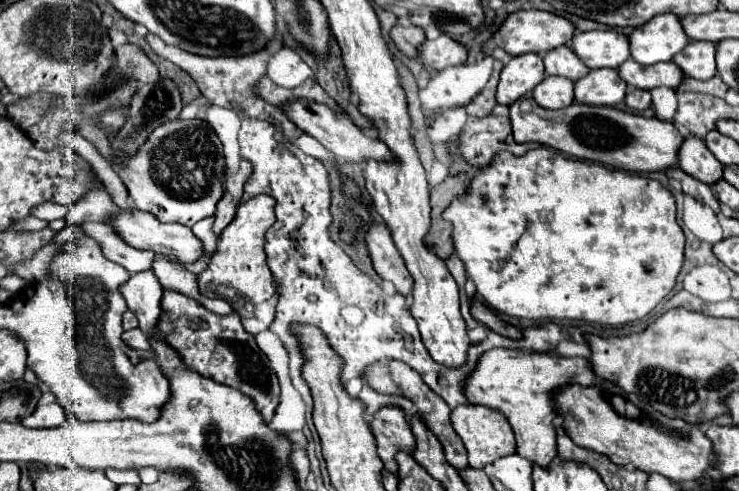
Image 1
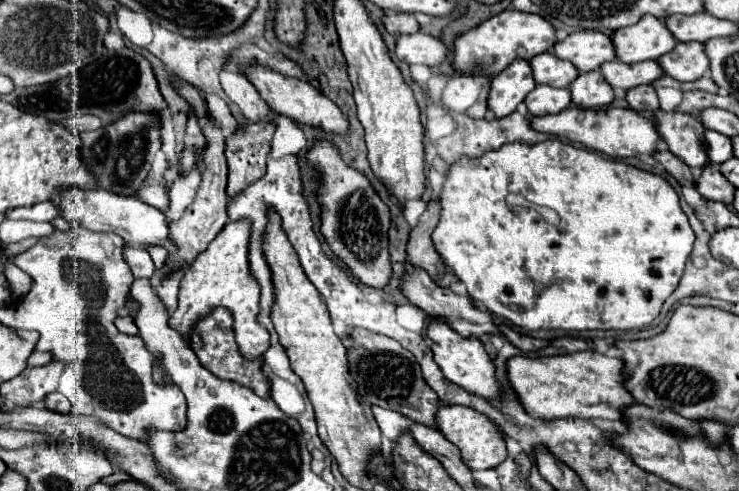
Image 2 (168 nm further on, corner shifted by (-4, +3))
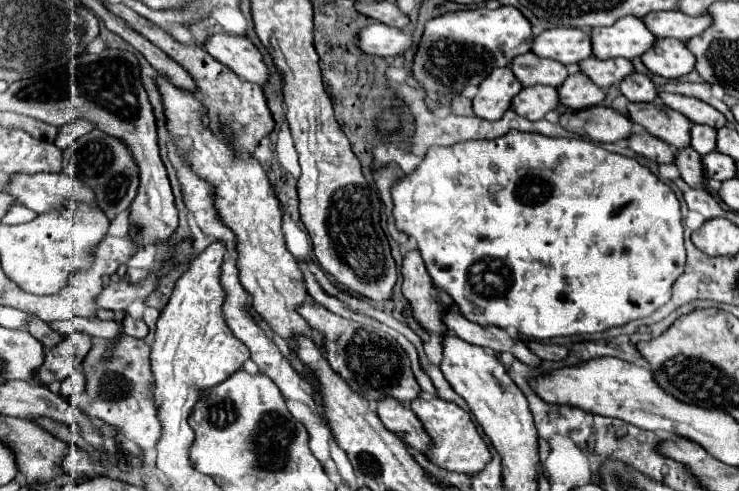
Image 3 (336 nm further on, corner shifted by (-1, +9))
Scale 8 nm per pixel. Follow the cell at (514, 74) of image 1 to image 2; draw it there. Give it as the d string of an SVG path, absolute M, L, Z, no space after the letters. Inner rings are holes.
M512 62L502 74L492 78L488 94L488 110L496 118L504 118L516 110L516 106L534 90L534 80L530 78L528 62Z

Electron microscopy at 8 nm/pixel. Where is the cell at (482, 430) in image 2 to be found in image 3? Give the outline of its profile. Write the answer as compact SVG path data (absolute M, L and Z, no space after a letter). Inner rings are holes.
M439 396L429 398L429 400L417 398L409 404L409 408L423 422L425 430L429 432L429 436L435 444L433 450L429 452L429 458L435 464L439 464L443 468L449 468L449 470L455 470L455 472L467 472L467 474L477 474L487 466L487 460L491 458L491 452L489 452L483 436L477 432L471 416L463 408L459 408L453 402L443 400Z

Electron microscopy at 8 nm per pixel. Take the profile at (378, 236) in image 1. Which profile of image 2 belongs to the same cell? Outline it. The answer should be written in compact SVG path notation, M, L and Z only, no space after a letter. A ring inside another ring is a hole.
M412 270L412 276L406 274L402 278L402 290L408 296L408 300L412 304L416 304L418 308L422 308L430 318L442 318L452 330L456 330L464 338L472 336L472 338L480 340L486 334L502 336L500 328L496 326L496 322L488 310L478 310L468 296L460 296L460 294L454 294L450 288L436 286L428 274L422 274L422 270Z

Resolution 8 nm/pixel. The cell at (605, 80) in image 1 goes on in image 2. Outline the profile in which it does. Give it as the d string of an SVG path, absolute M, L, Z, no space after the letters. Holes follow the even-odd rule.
M598 70L580 74L570 84L572 102L580 108L602 108L614 100L614 90L602 82L602 74Z

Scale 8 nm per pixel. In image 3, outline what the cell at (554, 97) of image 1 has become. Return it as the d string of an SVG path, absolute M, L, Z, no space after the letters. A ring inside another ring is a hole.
M531 86L523 88L511 102L511 108L527 118L527 120L541 120L547 112L555 110L559 104L559 94L557 88L547 88L547 86Z

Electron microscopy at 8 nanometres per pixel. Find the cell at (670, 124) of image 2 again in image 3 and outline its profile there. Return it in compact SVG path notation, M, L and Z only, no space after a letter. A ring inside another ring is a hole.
M661 102L629 104L627 110L633 122L645 126L649 134L661 138L669 146L675 146L677 150L691 146L689 134L693 124L687 122L687 118L681 112L675 112Z

